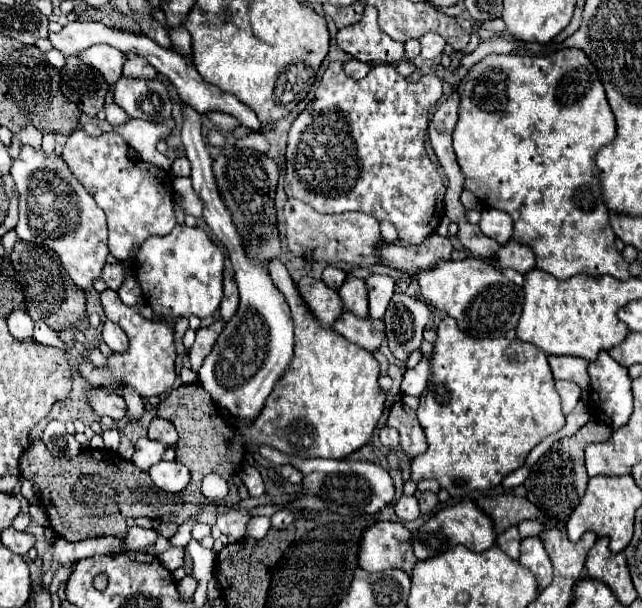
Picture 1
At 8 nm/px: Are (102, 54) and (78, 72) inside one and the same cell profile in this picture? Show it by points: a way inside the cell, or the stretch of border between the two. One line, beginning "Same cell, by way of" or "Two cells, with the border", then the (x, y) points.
Two cells, with the border (77, 55), (77, 58), (89, 63), (89, 66), (98, 70), (99, 74), (102, 74), (103, 78), (106, 78), (106, 81), (111, 86)

